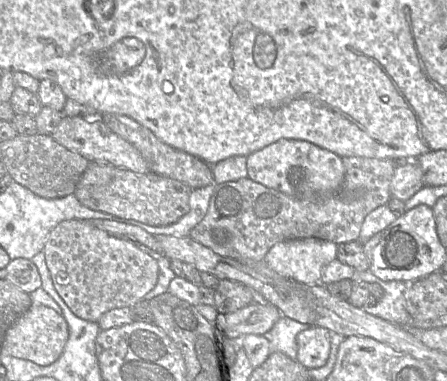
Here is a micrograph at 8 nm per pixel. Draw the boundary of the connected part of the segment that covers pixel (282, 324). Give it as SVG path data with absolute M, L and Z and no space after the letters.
M281 316L272 329L264 334L270 343L271 353L281 352L292 360L297 360L296 337L299 332L309 327L311 325Z

